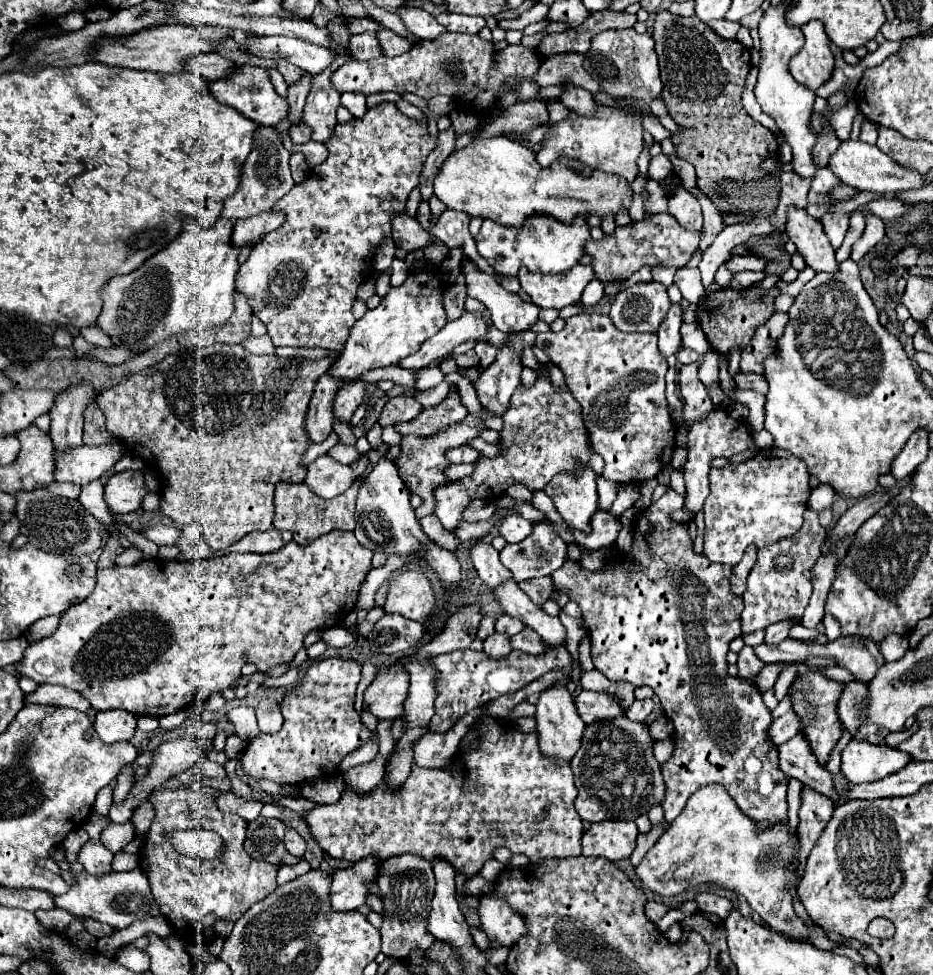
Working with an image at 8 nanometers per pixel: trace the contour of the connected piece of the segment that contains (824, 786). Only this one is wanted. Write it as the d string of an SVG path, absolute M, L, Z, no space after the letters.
M796 735L784 745L778 745L778 753L780 769L784 771L786 777L794 777L804 785L812 785L814 789L820 789L820 793L832 797L834 801L838 799L832 789L832 775L818 765L816 757L812 757L812 751L804 737Z

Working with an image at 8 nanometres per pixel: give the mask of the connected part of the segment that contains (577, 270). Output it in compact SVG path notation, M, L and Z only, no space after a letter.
M574 265L562 277L548 277L540 273L530 273L528 269L518 271L518 281L522 289L532 297L532 303L540 307L562 309L580 301L584 287L594 279L594 269L590 265Z

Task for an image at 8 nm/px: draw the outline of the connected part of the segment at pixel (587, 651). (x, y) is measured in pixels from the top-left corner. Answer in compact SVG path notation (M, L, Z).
M584 637L582 641L579 643L578 653L579 653L579 661L582 667L582 673L586 671L591 671L594 669L594 665L591 659L591 641L588 637Z

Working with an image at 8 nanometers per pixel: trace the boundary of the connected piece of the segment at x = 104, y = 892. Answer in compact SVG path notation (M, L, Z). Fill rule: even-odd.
M134 869L128 873L108 873L108 875L90 875L88 871L80 871L80 873L70 871L70 873L74 877L74 883L70 885L68 893L56 895L54 903L56 907L66 909L76 917L96 919L108 923L112 929L118 931L118 929L126 929L136 919L146 919L160 913L152 897L148 877L144 875L142 869Z

